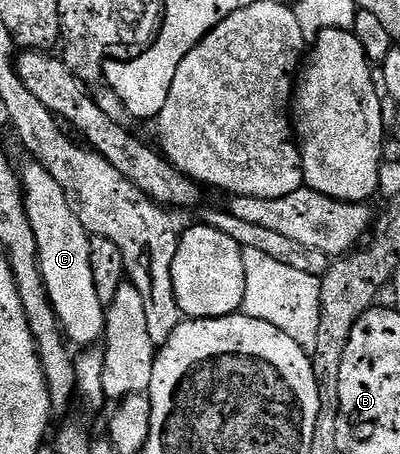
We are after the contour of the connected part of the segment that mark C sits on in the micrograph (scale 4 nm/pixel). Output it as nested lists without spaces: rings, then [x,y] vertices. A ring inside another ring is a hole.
[[[31,159],[28,162],[28,165],[21,169],[21,188],[27,218],[37,239],[43,286],[47,288],[64,338],[72,346],[94,346],[103,341],[107,311],[97,297],[97,286],[93,283],[91,237],[85,227],[81,227],[81,219],[73,215],[69,199],[65,199],[65,191],[61,191],[57,179],[53,179],[53,175],[49,175],[49,171],[45,171],[39,161]]]

